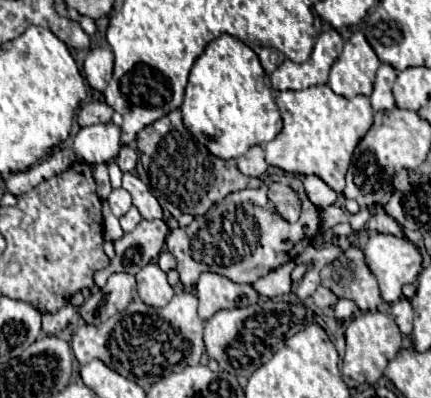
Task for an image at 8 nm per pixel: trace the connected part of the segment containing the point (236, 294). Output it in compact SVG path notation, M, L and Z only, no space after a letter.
M203 273L197 283L199 317L211 319L221 309L247 307L259 301L257 291L251 285L239 285L217 273Z

